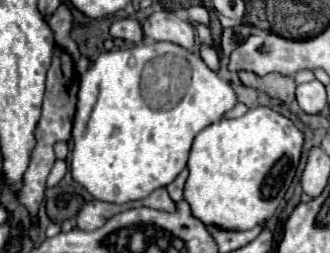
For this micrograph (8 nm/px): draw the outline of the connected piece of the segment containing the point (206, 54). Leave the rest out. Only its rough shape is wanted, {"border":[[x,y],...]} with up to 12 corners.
{"border":[[202,45],[200,55],[212,71],[220,73],[220,59],[214,49]]}

